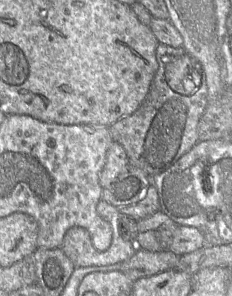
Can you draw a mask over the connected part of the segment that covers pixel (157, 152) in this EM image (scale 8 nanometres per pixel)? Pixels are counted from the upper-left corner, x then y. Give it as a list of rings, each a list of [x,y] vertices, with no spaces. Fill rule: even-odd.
[[[158,43],[156,58],[159,67],[144,101],[134,113],[109,127],[113,142],[124,148],[129,166],[142,169],[151,179],[166,171],[198,142],[198,123],[208,104],[208,88],[203,70],[199,70],[200,85],[191,95],[174,92],[165,79],[165,66],[185,53],[183,46]]]

